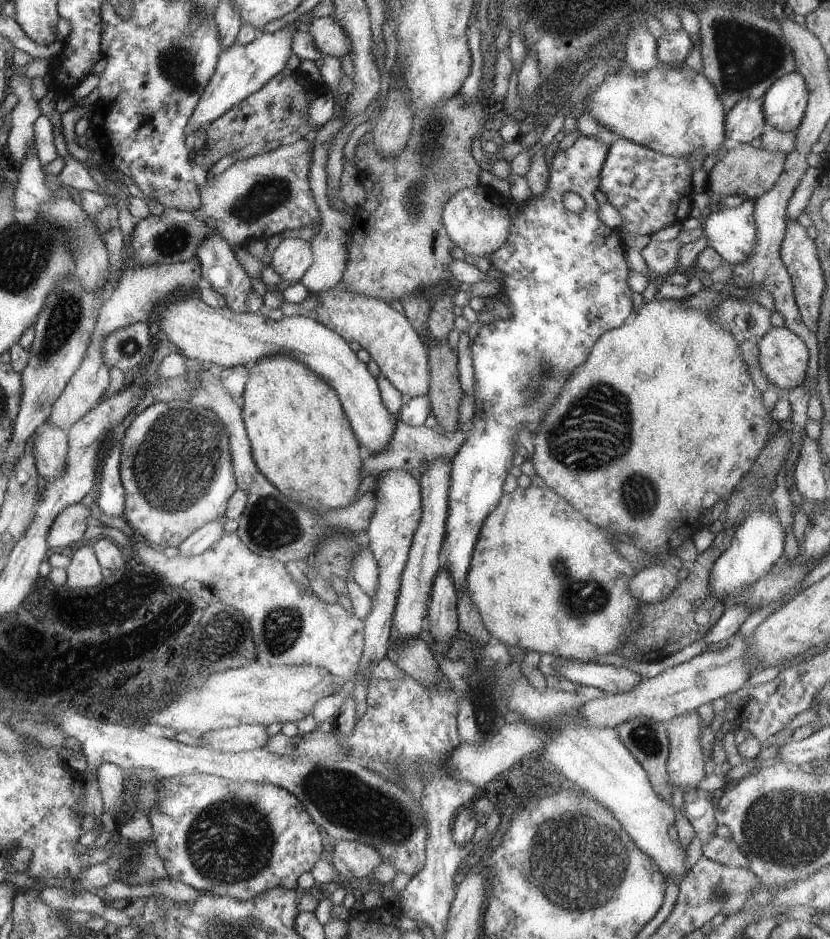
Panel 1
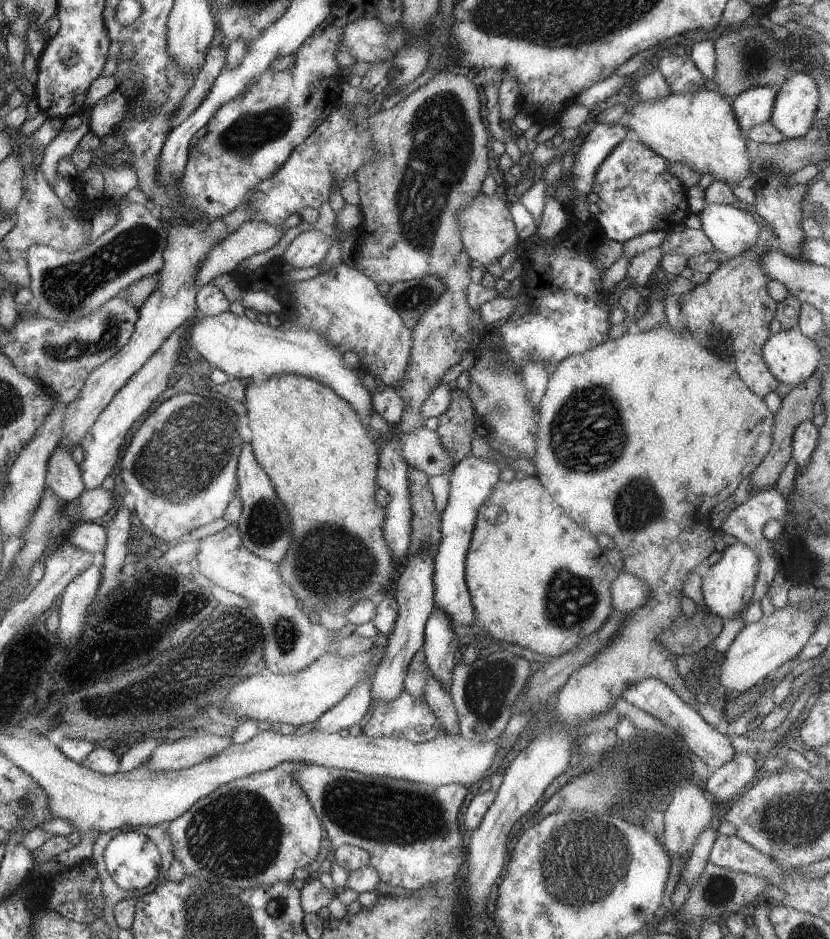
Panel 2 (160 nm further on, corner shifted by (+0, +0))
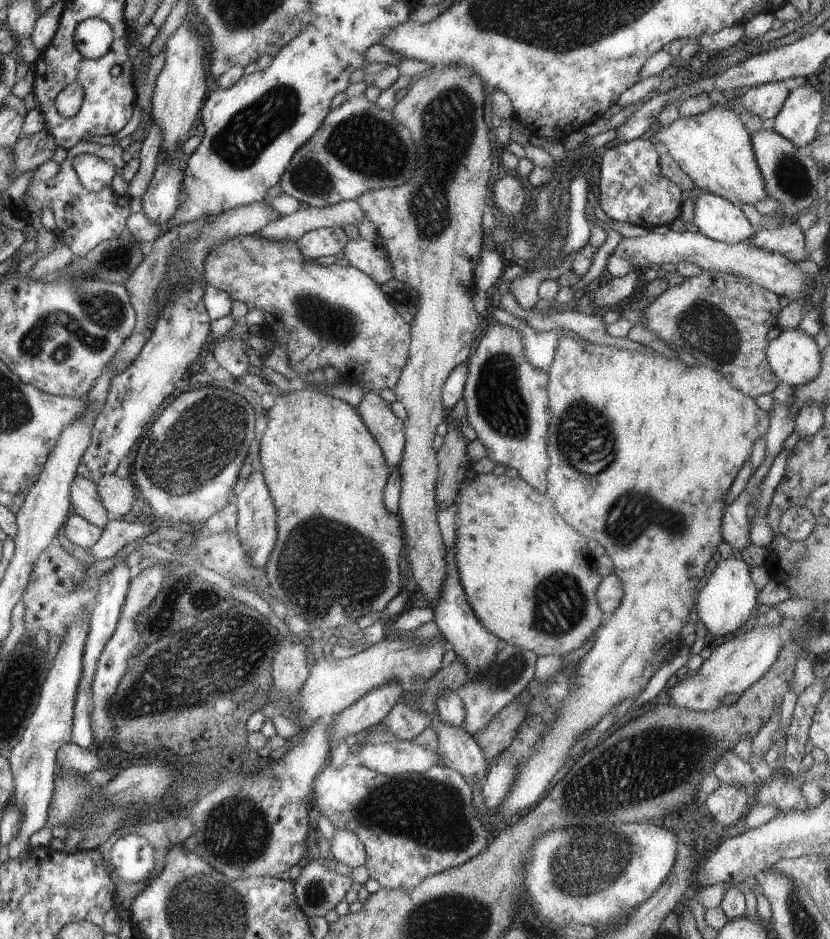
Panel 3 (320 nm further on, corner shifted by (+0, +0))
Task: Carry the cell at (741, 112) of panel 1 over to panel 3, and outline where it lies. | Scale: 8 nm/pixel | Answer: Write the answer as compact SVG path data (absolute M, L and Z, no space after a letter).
M772 81L749 88L736 102L739 108L749 110L760 118L774 119L789 94L784 81Z

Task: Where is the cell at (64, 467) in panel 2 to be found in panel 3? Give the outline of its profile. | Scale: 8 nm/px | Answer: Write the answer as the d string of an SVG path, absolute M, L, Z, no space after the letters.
M77 476L71 486L71 508L76 514L85 517L90 524L100 527L102 530L109 523L109 512L102 504L97 491L97 483L90 479Z

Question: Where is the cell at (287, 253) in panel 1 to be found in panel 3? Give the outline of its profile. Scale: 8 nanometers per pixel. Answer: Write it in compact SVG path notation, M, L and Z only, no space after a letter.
M326 227L307 232L297 243L305 257L316 260L322 256L339 255L348 241L344 229Z

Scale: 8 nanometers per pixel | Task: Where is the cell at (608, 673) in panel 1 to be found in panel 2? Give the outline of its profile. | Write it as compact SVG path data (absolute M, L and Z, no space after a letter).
M647 678L639 683L631 684L623 692L623 698L636 708L647 712L648 715L651 714L654 718L658 718L662 724L670 729L674 729L684 741L686 748L692 754L698 756L704 764L707 764L711 771L719 769L722 765L732 761L736 756L737 752L727 735L710 726L692 705L680 699L674 690L661 680Z

